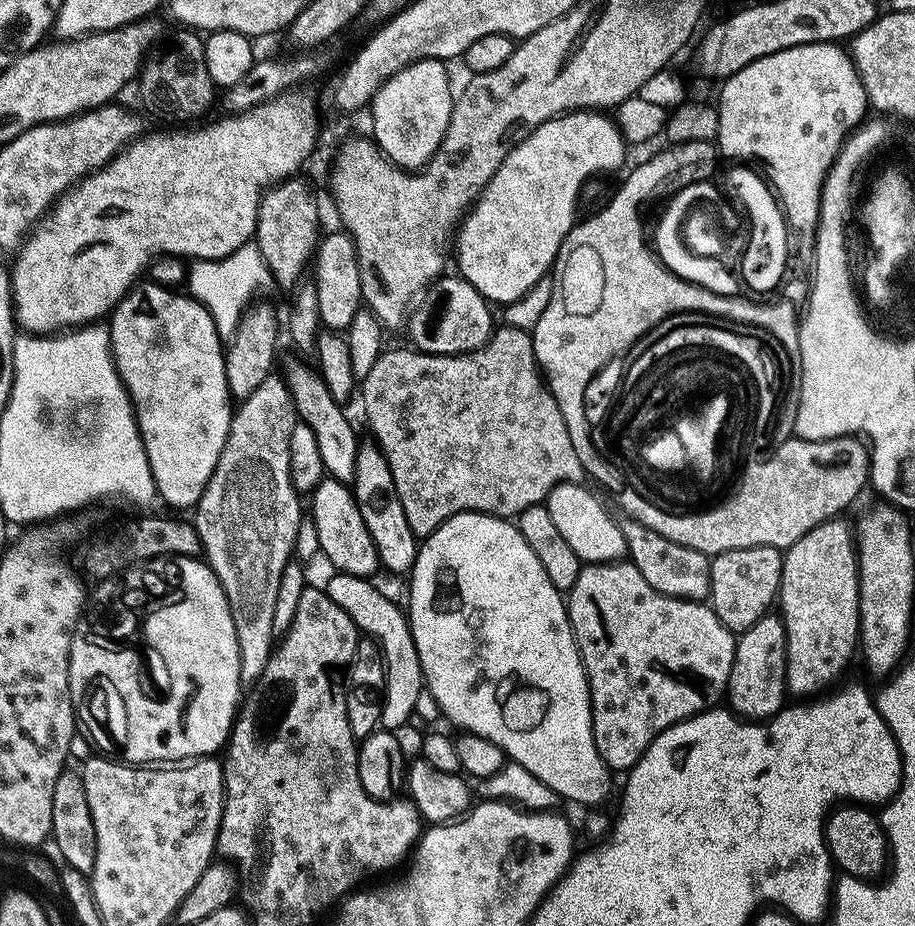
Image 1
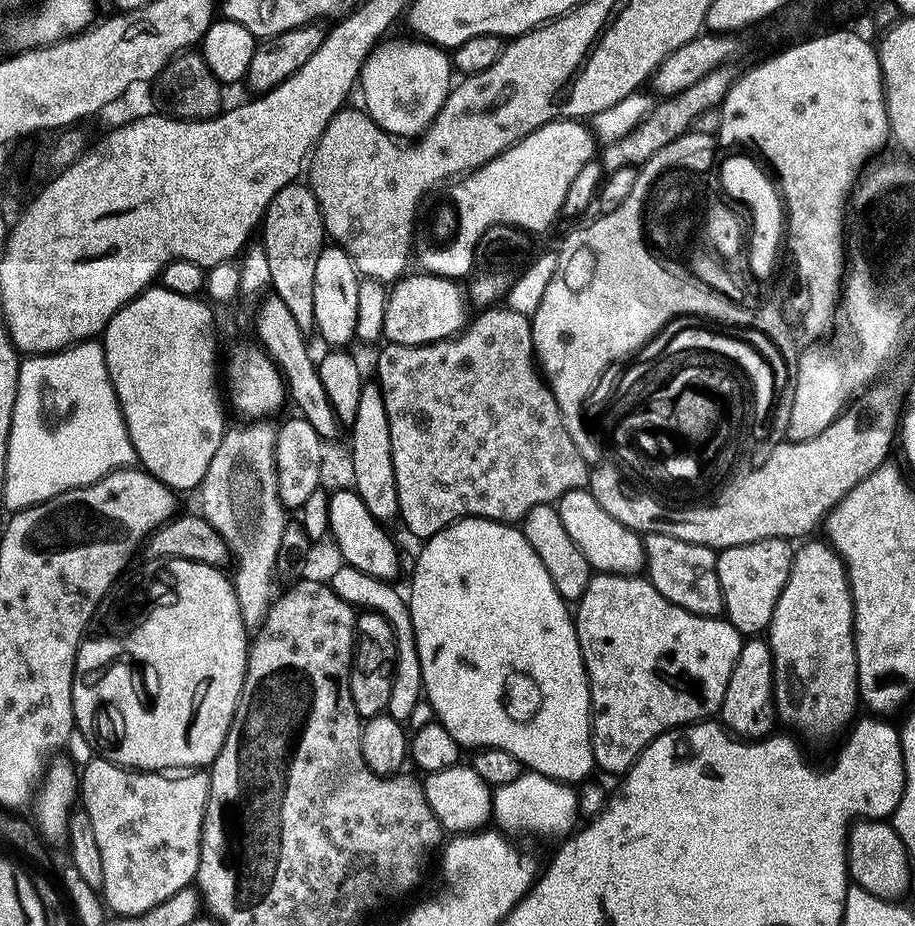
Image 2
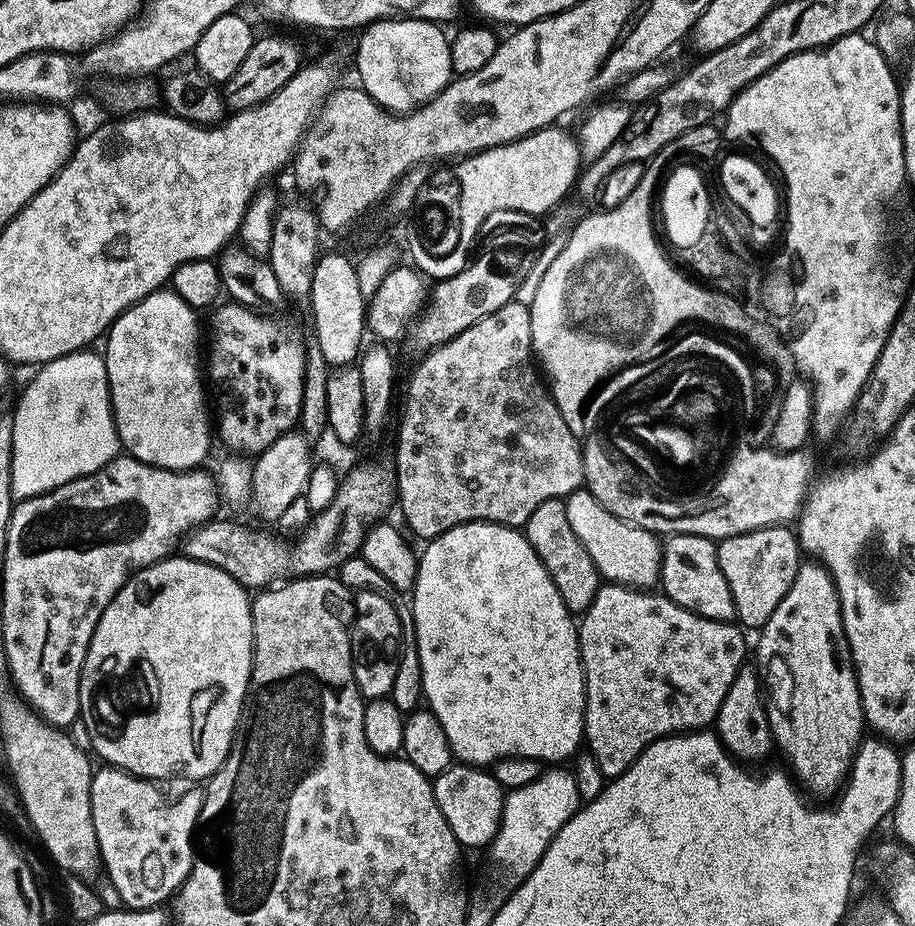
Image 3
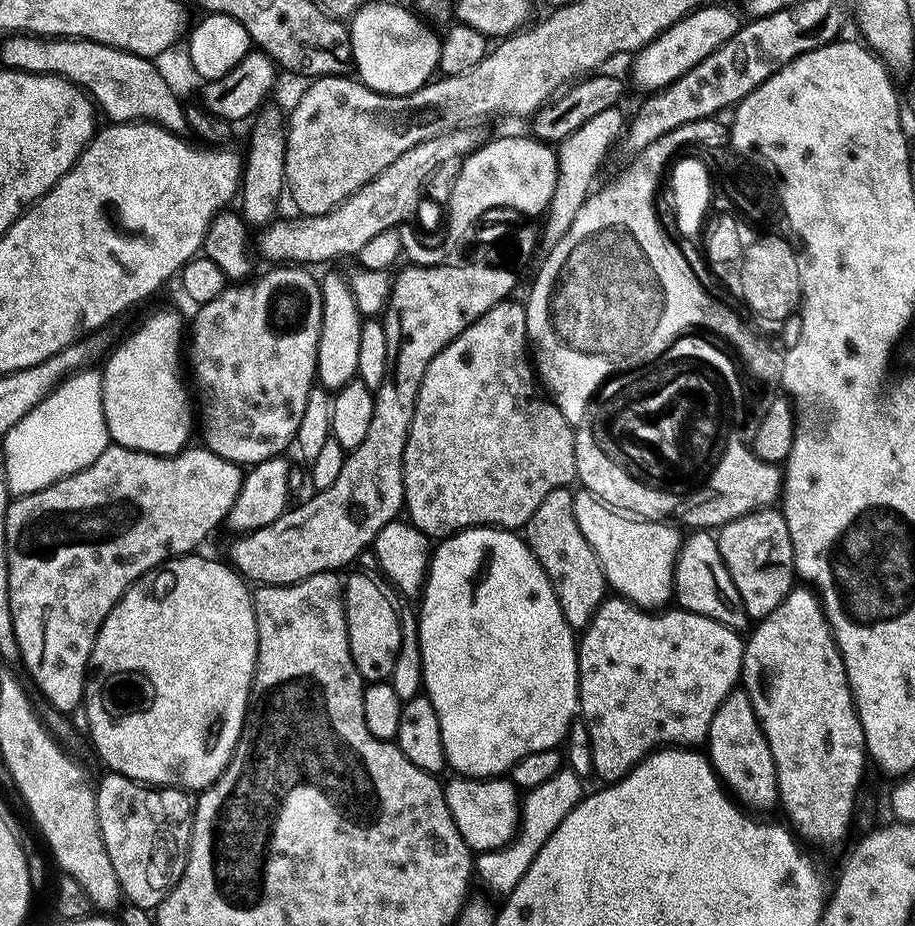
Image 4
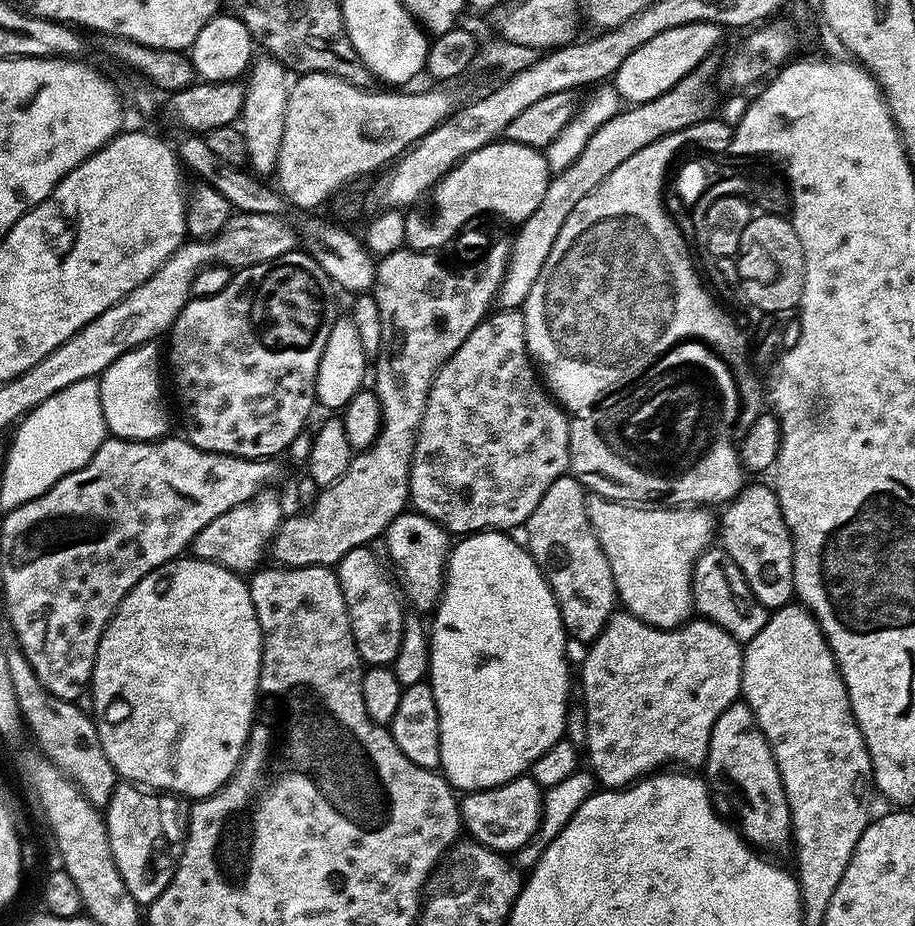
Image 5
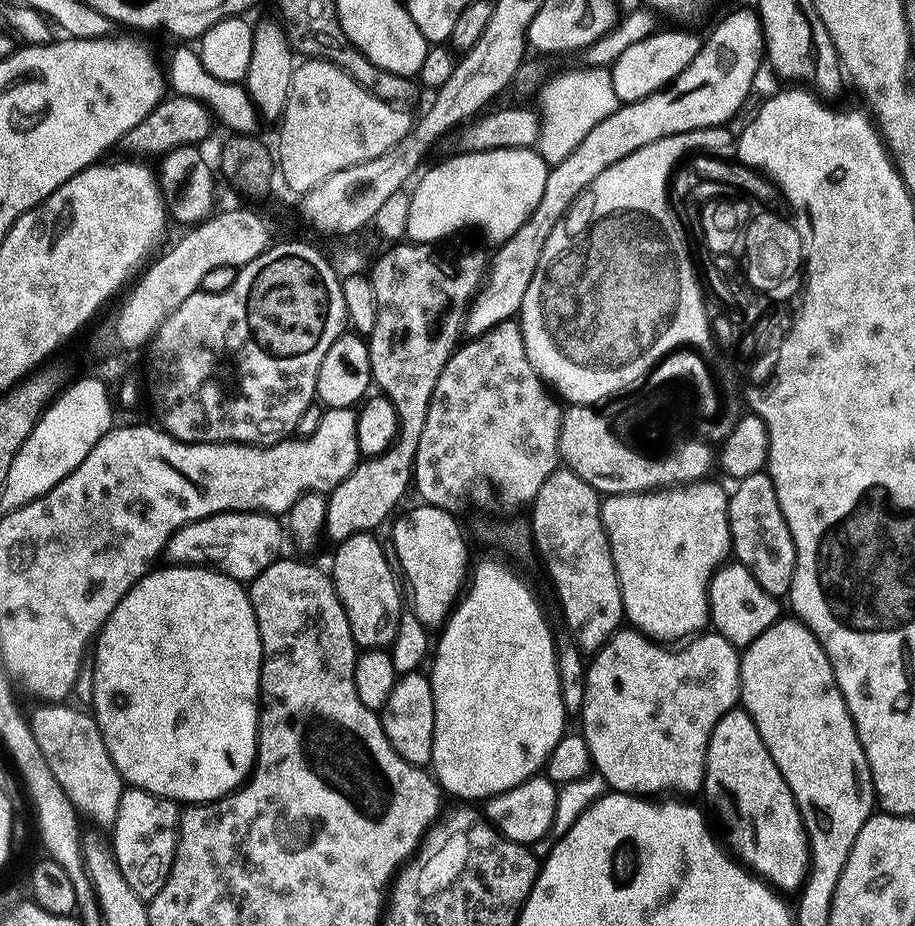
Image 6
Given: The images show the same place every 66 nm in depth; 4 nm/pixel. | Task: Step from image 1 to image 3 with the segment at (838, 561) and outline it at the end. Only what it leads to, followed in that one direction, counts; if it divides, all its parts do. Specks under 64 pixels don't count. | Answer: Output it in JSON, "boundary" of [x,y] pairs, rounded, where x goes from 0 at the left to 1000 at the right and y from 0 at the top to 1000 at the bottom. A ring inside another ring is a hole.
{"boundary":[[[883,608],[875,612],[872,624],[868,624],[863,641],[855,646],[855,654],[846,659],[846,667],[842,667],[842,672],[830,684],[831,692],[824,695],[824,717],[835,741],[844,798],[850,812],[857,815],[858,823],[862,825],[860,828],[871,848],[884,861],[913,861],[926,847],[936,812],[946,798],[944,759],[936,731],[936,716],[931,714],[929,693],[925,689],[914,630],[899,609]]]}

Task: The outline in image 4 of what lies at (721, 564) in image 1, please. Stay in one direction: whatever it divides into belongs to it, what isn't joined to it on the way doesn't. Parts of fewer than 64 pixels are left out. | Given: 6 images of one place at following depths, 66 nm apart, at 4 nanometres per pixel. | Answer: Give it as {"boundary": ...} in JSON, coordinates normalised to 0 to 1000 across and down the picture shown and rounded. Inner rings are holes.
{"boundary":[[[847,548],[832,549],[821,553],[786,571],[787,597],[789,607],[793,607],[793,616],[802,624],[807,639],[811,641],[811,650],[815,650],[819,671],[836,670],[871,634],[870,604],[868,603],[868,585],[863,581],[863,568],[859,568],[856,552]]]}

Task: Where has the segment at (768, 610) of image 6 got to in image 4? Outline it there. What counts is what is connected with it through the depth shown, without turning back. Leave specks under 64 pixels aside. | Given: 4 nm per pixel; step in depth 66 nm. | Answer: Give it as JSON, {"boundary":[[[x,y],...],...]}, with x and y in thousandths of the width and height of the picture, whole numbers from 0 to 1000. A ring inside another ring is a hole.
{"boundary":[[[761,572],[755,578],[749,582],[739,608],[738,651],[746,660],[776,667],[789,676],[812,684],[813,677],[820,674],[815,650],[811,650],[807,633],[802,631],[798,616],[793,616],[793,607],[789,607],[786,582],[774,572]]]}

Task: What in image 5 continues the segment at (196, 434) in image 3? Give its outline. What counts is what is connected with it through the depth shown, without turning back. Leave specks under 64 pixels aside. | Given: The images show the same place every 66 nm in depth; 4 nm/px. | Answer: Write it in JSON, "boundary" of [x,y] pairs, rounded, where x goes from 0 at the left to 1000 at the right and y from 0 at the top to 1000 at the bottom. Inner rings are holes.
{"boundary":[[[164,370],[129,387],[129,391],[108,407],[113,450],[126,474],[169,478],[185,470],[186,451],[179,432],[181,402],[177,396],[176,377],[174,380],[170,375],[169,370]]]}

